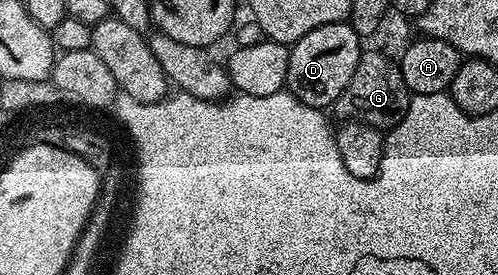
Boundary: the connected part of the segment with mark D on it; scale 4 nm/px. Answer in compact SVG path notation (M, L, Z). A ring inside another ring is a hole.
M347 22L309 30L305 38L290 45L286 91L292 92L303 104L320 110L330 109L345 90L345 86L349 86L349 78L353 78L353 70L357 70L357 62L361 55L359 43L361 37Z

